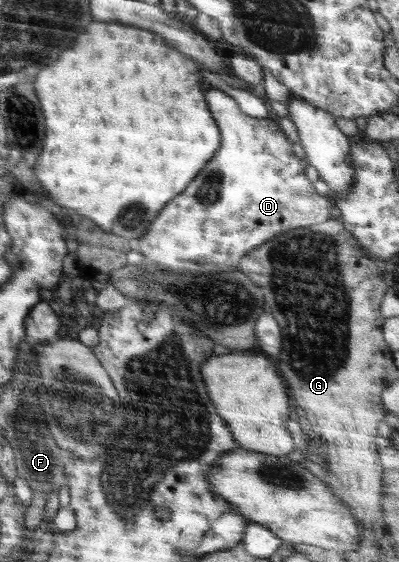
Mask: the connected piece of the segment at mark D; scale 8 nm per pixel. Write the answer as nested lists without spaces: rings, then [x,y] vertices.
[[[219,89],[205,92],[208,109],[220,130],[220,146],[200,174],[188,188],[166,203],[142,237],[136,239],[134,249],[144,256],[143,264],[158,266],[164,274],[208,274],[208,272],[236,272],[241,258],[250,250],[262,246],[270,238],[326,222],[330,219],[330,195],[319,195],[306,177],[302,160],[292,151],[292,142],[269,118],[244,114],[236,100]]]

